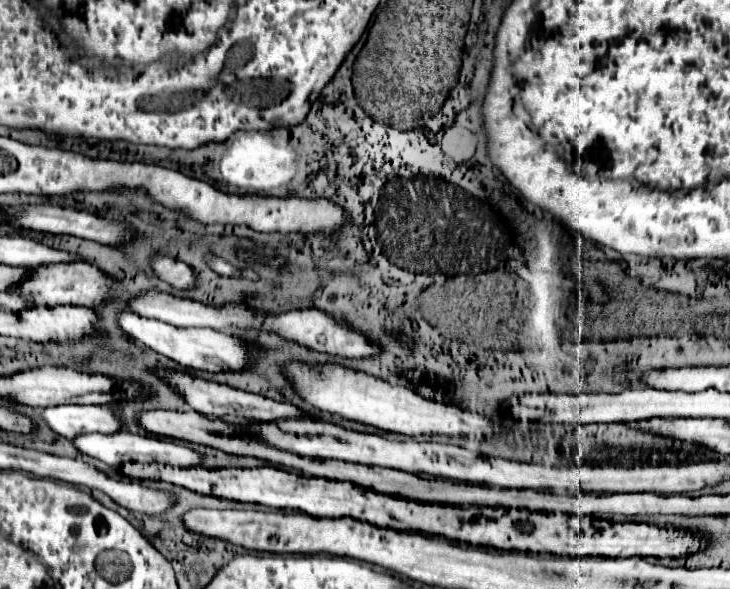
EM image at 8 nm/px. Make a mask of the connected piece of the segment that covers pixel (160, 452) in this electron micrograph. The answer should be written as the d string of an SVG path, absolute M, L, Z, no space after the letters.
M115 432L115 434L83 434L73 438L73 444L85 452L87 456L93 456L113 468L119 468L125 462L141 462L141 464L169 464L175 468L191 468L191 466L203 466L203 456L191 448L185 448L181 444L175 444L167 438L149 436L149 434L131 434L131 432Z

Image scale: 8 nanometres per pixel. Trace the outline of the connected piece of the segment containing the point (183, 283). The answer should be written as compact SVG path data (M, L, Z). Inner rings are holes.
M165 256L153 258L153 270L159 274L161 280L165 280L175 290L187 290L187 288L195 286L191 268L183 262L173 260L173 258L165 258Z

